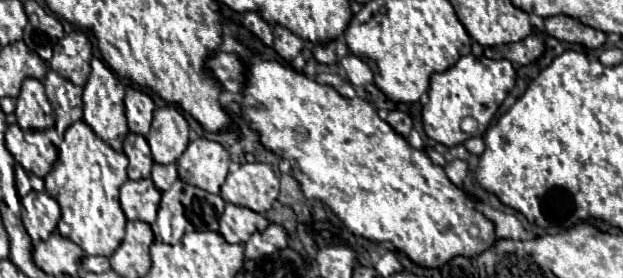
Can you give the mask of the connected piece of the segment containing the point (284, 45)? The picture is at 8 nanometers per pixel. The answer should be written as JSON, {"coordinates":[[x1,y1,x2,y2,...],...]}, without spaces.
{"coordinates":[[276,24,274,26,274,50,278,52,278,56,282,56,284,60,292,60,296,54,300,54,300,50,304,48,304,40,296,34,292,34,288,28]]}

